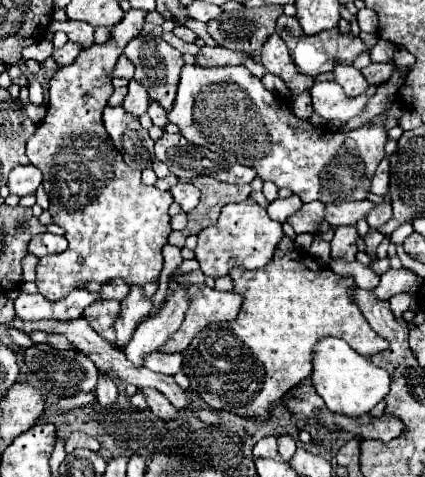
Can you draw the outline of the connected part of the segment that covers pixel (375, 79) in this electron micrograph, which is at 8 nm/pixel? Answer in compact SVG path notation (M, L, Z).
M372 62L368 64L366 68L362 68L362 74L364 78L368 80L368 84L384 84L394 72L394 64L392 62Z

